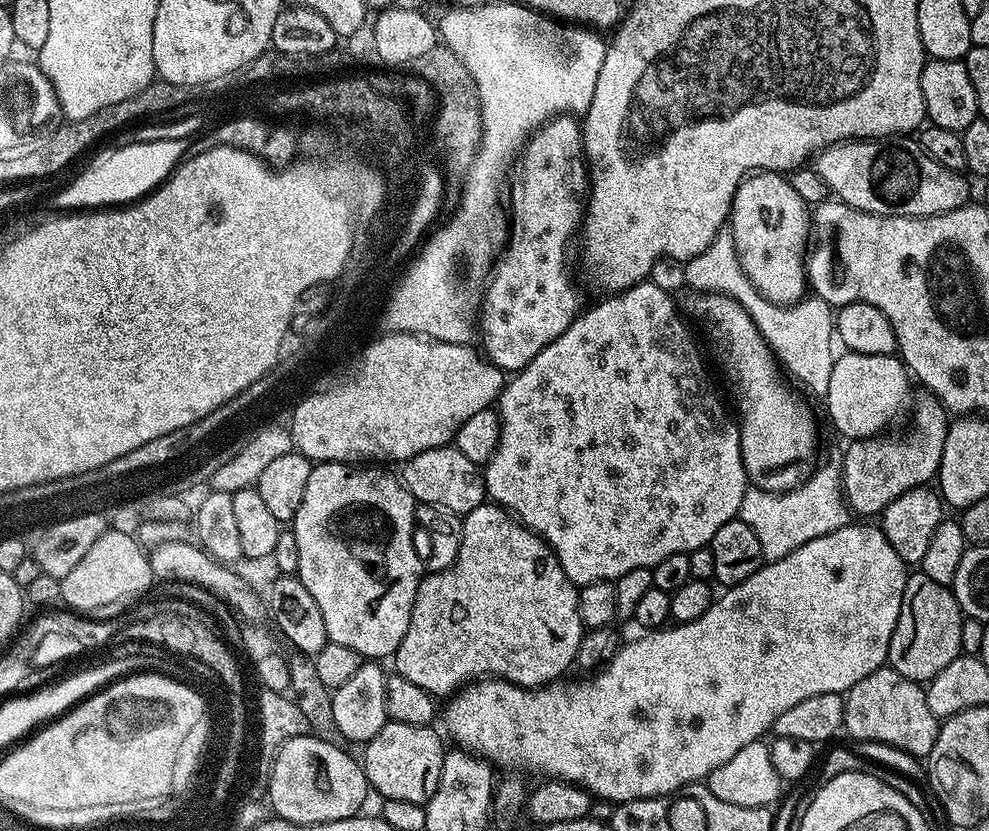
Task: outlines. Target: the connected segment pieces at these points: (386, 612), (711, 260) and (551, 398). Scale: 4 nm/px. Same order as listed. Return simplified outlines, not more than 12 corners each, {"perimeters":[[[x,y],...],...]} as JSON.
{"perimeters":[[[317,463],[290,521],[329,641],[391,657],[422,579],[418,502]],[[734,238],[687,261],[695,293],[733,296],[783,371],[816,398],[830,386],[836,317],[815,294],[767,300]],[[671,294],[505,383],[487,499],[577,586],[709,547],[750,487]]]}

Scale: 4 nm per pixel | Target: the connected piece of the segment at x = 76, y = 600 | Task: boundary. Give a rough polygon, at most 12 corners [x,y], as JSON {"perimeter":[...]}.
{"perimeter":[[105,530],[60,580],[74,613],[154,584],[133,534]]}

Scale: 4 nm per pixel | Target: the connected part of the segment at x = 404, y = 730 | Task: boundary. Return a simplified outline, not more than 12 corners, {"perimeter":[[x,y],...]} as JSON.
{"perimeter":[[389,720],[363,745],[384,800],[427,804],[446,745],[432,726]]}

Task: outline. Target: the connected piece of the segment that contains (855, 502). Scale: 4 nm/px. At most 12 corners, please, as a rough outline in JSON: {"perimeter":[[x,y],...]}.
{"perimeter":[[931,392],[911,401],[912,429],[853,440],[844,500],[876,518],[931,485],[950,413]]}

